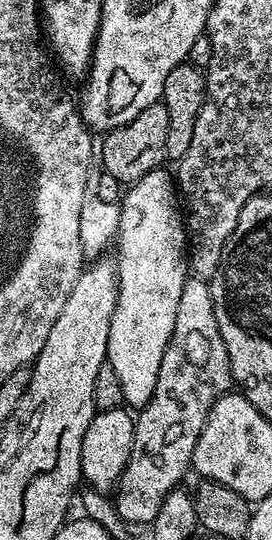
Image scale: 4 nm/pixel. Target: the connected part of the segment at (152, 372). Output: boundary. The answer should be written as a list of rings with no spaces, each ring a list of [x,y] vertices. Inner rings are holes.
[[[160,167],[144,174],[144,178],[125,189],[120,200],[122,213],[116,237],[118,297],[116,308],[112,310],[112,326],[108,326],[106,363],[112,366],[112,370],[116,370],[116,378],[120,378],[122,383],[122,399],[134,410],[142,409],[152,398],[152,390],[156,390],[156,378],[160,378],[160,362],[164,362],[164,350],[176,326],[176,306],[180,306],[180,290],[188,278],[188,229],[178,205],[180,196],[176,191],[175,181],[171,173],[169,176],[166,171],[165,167]]]

